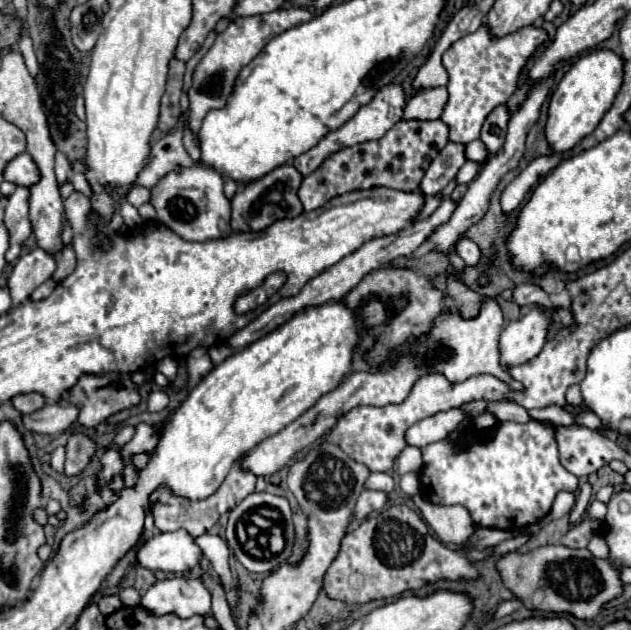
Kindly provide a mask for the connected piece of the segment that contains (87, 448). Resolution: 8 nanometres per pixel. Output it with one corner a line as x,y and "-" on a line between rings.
72,435
66,445
66,475
78,475
94,455
94,441
88,435

